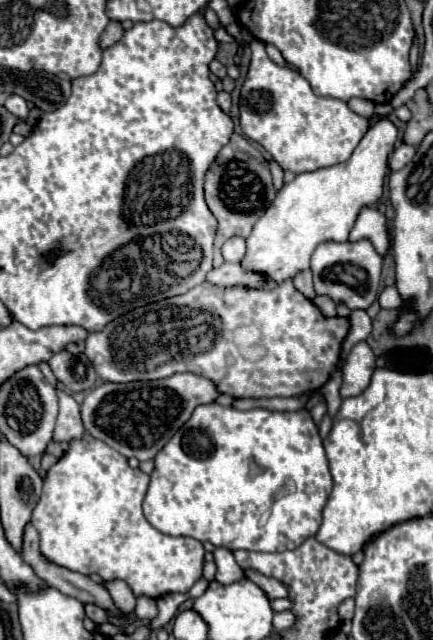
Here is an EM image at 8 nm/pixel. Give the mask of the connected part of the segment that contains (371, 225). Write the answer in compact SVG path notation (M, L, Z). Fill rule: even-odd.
M363 208L359 212L359 218L349 234L349 240L361 240L361 238L369 238L375 246L375 250L385 256L387 248L389 248L389 236L387 236L387 218L375 210L375 208Z

